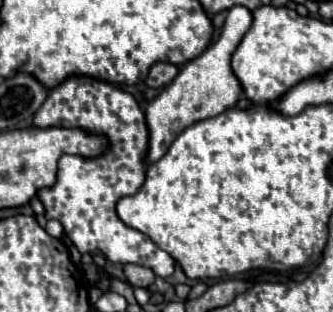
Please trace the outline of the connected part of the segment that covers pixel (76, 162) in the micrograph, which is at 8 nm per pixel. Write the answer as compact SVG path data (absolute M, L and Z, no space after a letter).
M72 77L50 91L44 105L34 117L38 127L82 127L92 133L102 133L110 141L110 149L96 159L82 159L76 155L64 155L58 163L58 181L50 189L38 193L46 207L48 219L58 219L78 247L80 253L100 249L112 263L134 263L150 267L158 277L170 277L174 271L174 259L162 251L148 235L126 227L116 215L116 201L124 195L132 195L144 183L144 163L148 129L144 113L130 93L116 89L110 83L102 83L90 77Z

